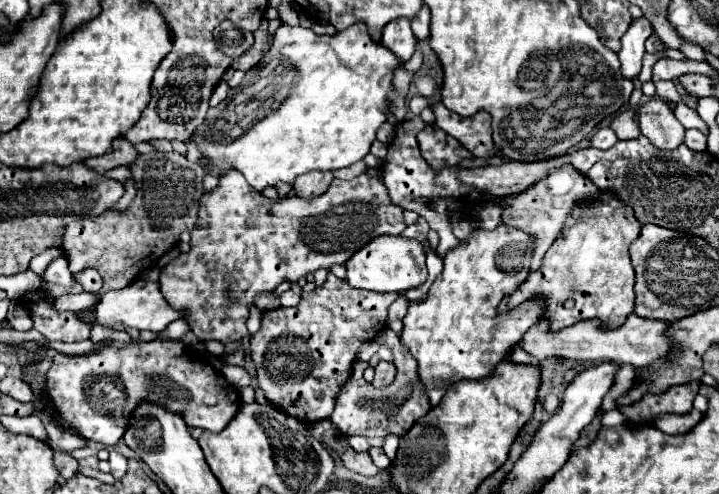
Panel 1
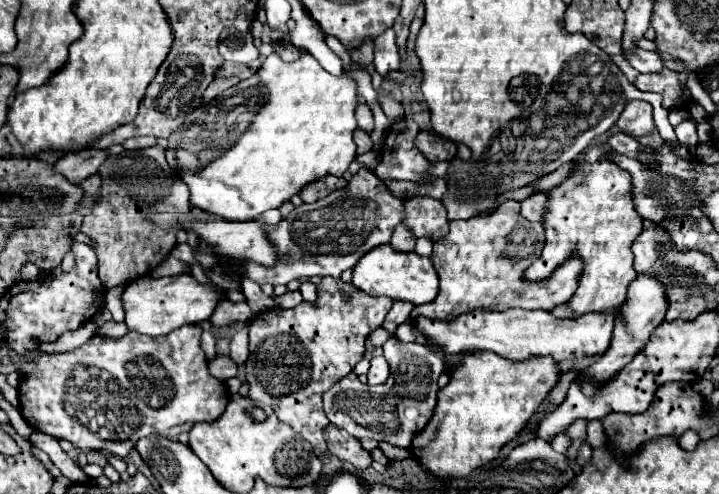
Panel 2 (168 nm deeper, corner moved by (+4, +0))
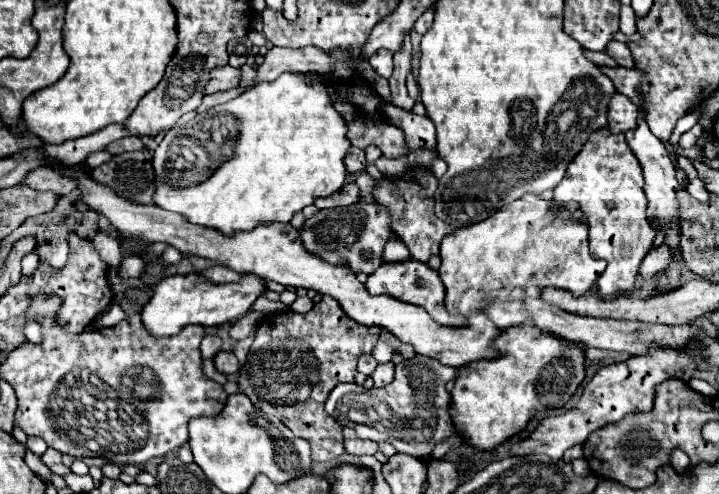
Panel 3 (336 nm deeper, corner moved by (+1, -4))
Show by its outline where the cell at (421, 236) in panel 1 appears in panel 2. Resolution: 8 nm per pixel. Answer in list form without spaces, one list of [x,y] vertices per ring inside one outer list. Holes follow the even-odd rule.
[[[400,224],[400,226],[394,228],[390,246],[392,246],[394,250],[398,250],[398,252],[412,252],[414,246],[416,246],[416,238],[406,230],[404,224]]]

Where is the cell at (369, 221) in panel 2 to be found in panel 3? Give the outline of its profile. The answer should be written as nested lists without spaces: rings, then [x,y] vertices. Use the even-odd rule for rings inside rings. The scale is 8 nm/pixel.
[[[363,172],[363,178],[359,180],[359,188],[363,194],[363,206],[361,200],[351,206],[337,206],[331,210],[317,210],[311,218],[305,220],[303,228],[299,230],[299,238],[307,252],[319,256],[321,260],[335,264],[335,266],[347,266],[351,272],[365,272],[371,274],[375,268],[381,266],[383,248],[387,240],[393,234],[391,228],[391,212],[387,206],[375,202],[371,190],[375,188],[375,180],[371,174]],[[361,210],[363,210],[363,222],[361,222]]]

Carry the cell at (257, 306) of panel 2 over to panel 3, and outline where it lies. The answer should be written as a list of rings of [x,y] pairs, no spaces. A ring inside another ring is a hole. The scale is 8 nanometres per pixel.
[[[213,266],[210,270],[203,271],[202,275],[214,283],[231,283],[241,280],[241,274],[225,266]]]

